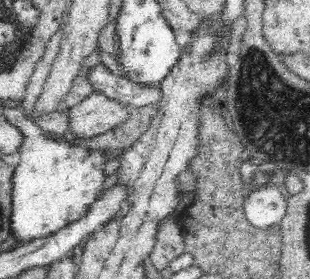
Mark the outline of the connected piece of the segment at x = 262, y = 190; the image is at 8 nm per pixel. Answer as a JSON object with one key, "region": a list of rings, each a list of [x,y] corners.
{"region":[[[276,181],[263,184],[249,192],[243,203],[248,222],[262,230],[280,224],[287,211],[287,200],[280,186],[272,183]]]}

